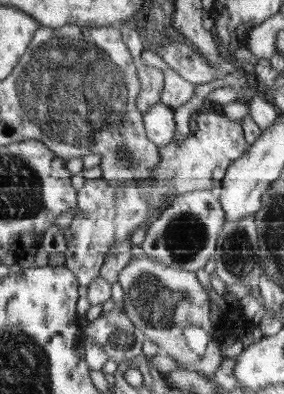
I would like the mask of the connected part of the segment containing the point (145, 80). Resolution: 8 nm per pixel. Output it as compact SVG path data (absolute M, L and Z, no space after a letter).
M146 63L137 68L137 77L141 82L141 92L135 100L135 106L144 114L152 106L162 102L166 76L158 68Z

